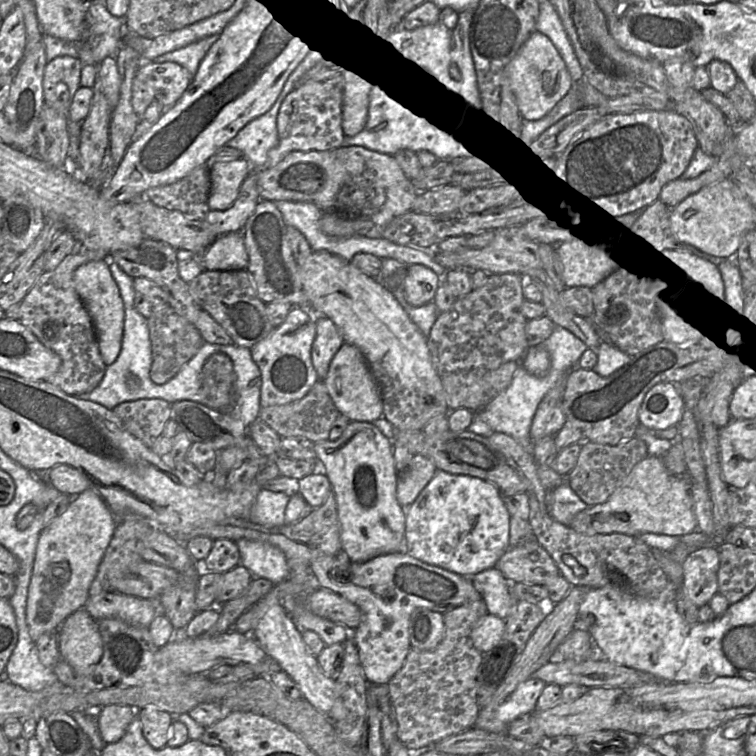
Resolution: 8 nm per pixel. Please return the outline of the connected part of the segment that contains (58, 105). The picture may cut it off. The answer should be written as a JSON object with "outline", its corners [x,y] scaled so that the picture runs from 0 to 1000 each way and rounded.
{"outline":[[[79,74],[62,83],[57,119],[60,138],[90,149],[102,119],[110,85],[103,75]]]}

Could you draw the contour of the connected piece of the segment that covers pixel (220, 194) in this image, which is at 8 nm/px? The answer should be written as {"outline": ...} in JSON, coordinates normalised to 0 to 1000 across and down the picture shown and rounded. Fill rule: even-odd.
{"outline":[[[324,208],[307,213],[279,213],[278,278],[298,279],[304,275],[315,261],[321,239],[332,226],[332,217]]]}

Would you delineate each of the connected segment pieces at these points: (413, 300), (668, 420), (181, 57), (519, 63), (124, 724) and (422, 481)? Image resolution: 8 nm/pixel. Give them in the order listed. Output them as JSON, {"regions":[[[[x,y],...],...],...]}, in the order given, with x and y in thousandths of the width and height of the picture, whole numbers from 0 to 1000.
{"regions":[[[[542,351],[533,364],[536,397],[549,406],[571,399],[582,374],[582,366],[570,356],[560,351]]],[[[873,505],[853,522],[845,557],[858,569],[880,569],[898,561],[905,542],[898,508]]],[[[291,42],[254,56],[243,62],[214,71],[204,78],[206,82],[228,81],[242,87],[254,102],[278,62],[290,52]]],[[[709,41],[669,87],[669,102],[681,126],[687,149],[697,160],[720,156],[758,115],[738,67],[721,46]]],[[[146,931],[136,934],[127,948],[135,979],[140,984],[157,980],[180,947],[181,939],[169,933]]],[[[548,602],[541,616],[526,626],[525,660],[534,671],[541,671],[578,624],[574,611],[560,602]]]]}

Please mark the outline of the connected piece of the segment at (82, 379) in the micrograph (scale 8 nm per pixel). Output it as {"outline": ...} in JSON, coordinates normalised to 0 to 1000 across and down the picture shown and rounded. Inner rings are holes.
{"outline":[[[102,321],[95,335],[89,337],[71,357],[58,360],[50,368],[44,381],[36,388],[26,402],[25,426],[36,433],[60,459],[73,466],[81,474],[78,488],[62,501],[62,505],[94,524],[106,524],[124,516],[136,501],[142,487],[131,464],[120,421],[101,386],[97,372],[98,360],[104,352],[123,344],[134,343],[144,343],[139,332],[122,331],[108,321]]]}

